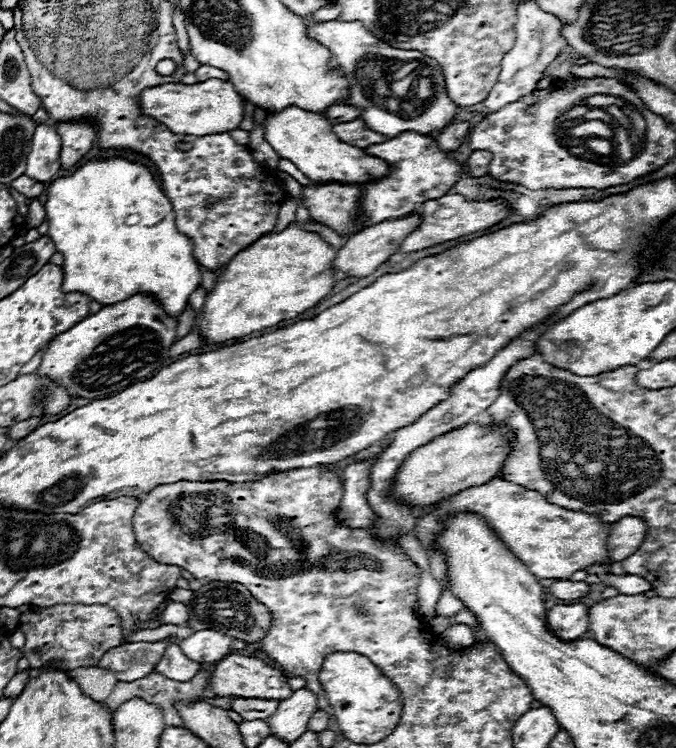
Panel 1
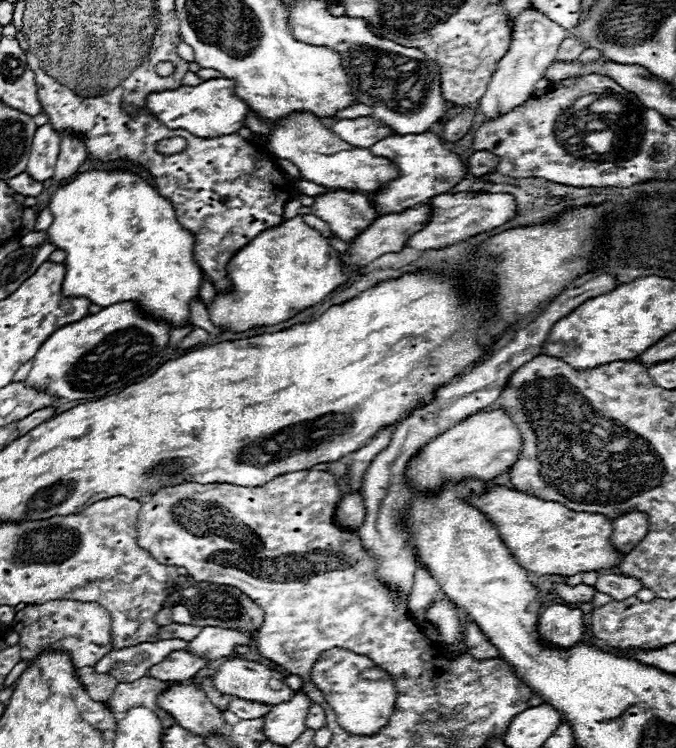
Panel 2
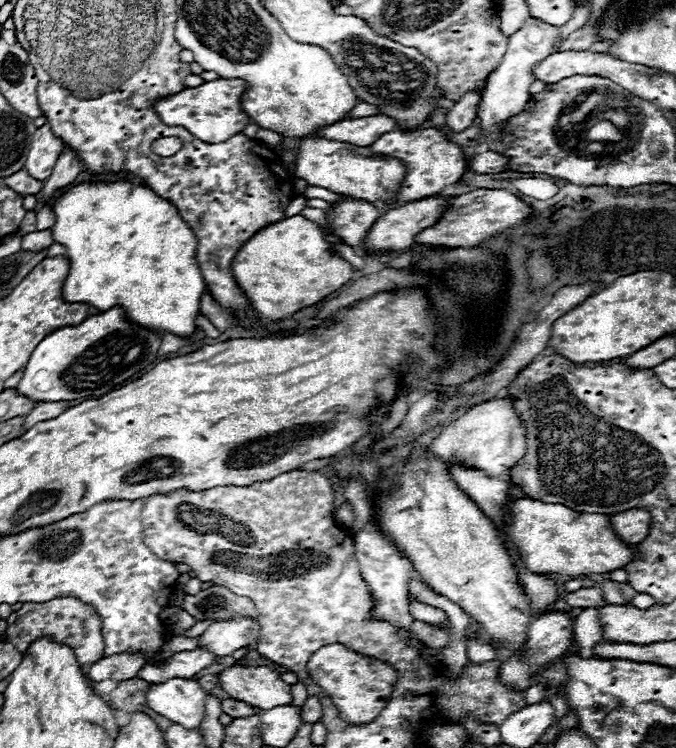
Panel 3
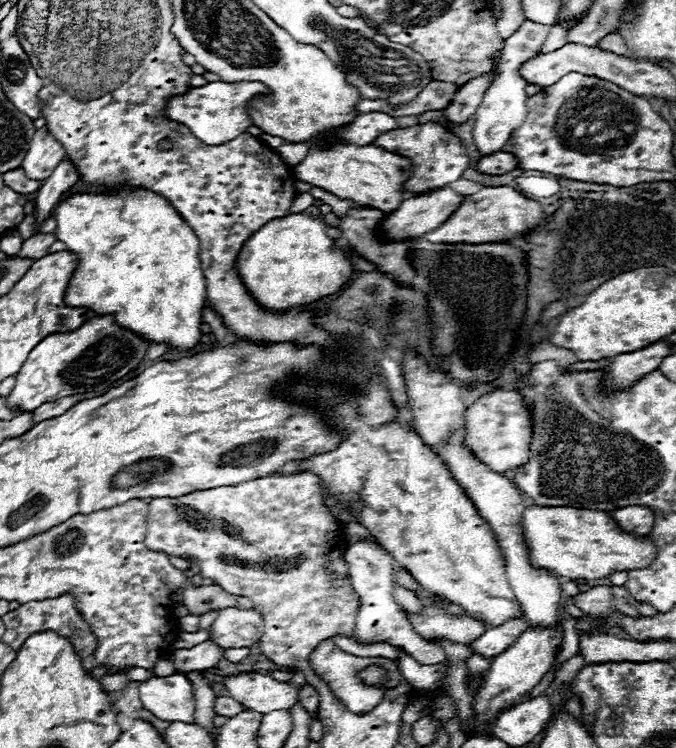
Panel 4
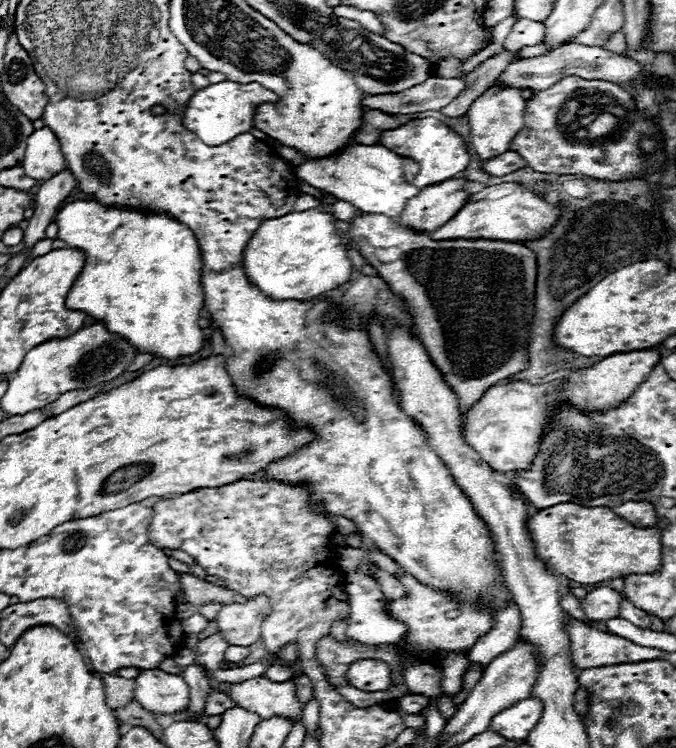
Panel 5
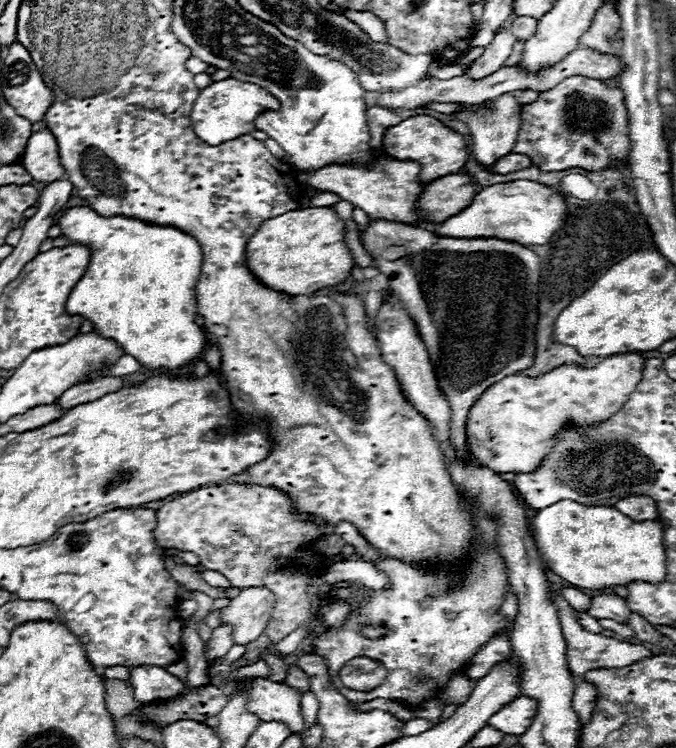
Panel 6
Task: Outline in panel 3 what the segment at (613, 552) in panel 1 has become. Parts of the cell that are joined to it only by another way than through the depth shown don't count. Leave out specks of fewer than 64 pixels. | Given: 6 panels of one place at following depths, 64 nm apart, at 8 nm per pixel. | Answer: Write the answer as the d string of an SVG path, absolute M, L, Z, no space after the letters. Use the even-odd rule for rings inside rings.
M630 508L628 512L618 512L610 516L616 534L628 542L638 544L642 542L650 532L650 514L640 508Z

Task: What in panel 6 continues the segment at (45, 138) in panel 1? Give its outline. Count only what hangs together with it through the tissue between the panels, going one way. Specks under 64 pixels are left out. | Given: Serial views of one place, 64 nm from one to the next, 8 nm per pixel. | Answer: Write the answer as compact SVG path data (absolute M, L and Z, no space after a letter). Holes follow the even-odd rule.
M48 128L30 136L22 156L22 166L28 168L36 182L56 182L64 178L66 172L60 164L58 142Z

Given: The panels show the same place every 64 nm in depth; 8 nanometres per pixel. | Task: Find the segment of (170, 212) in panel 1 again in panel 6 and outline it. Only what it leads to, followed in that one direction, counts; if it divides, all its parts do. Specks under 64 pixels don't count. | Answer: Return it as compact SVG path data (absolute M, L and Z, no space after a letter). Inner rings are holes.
M70 208L62 214L62 218L58 220L60 228L62 228L62 234L68 236L74 244L88 244L90 250L92 250L92 258L90 258L90 264L84 272L84 276L76 282L76 286L72 288L68 300L66 300L66 312L72 314L72 316L84 316L86 320L90 320L94 324L94 330L100 332L100 336L108 338L108 340L116 340L116 344L120 344L122 352L128 354L128 356L134 356L146 370L150 372L176 372L180 368L184 368L188 362L192 362L196 356L200 356L200 352L204 350L206 346L206 336L202 332L202 328L194 322L196 318L196 280L198 280L198 274L200 274L200 266L202 266L202 250L200 250L200 244L196 242L196 238L172 228L172 226L152 226L152 224L146 224L142 220L134 220L134 218L124 218L124 216L112 216L112 218L102 218L98 216L92 208Z

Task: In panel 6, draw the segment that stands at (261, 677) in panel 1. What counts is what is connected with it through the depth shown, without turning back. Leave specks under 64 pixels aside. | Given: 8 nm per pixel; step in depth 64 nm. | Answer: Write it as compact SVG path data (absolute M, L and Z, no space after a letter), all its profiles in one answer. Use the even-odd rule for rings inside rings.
M256 678L248 688L246 708L262 722L284 722L290 732L300 732L304 728L300 692L284 682Z

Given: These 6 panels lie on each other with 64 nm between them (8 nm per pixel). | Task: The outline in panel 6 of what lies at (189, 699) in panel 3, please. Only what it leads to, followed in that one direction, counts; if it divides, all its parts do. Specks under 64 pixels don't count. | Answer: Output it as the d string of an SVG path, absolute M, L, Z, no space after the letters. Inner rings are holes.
M132 666L130 678L134 698L138 702L152 702L158 698L172 698L184 692L184 682L160 666Z

